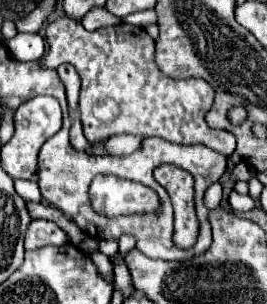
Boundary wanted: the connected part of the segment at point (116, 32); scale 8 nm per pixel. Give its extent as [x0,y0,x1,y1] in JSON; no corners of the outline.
[40,16,236,156]

